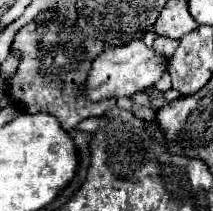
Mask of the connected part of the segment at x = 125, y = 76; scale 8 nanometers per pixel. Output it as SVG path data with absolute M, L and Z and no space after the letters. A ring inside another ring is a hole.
M132 40L124 46L110 46L92 62L92 70L84 92L90 100L98 102L110 96L120 98L120 96L130 96L138 90L148 90L168 72L168 62L170 58L156 54L154 48L148 48L142 40Z

